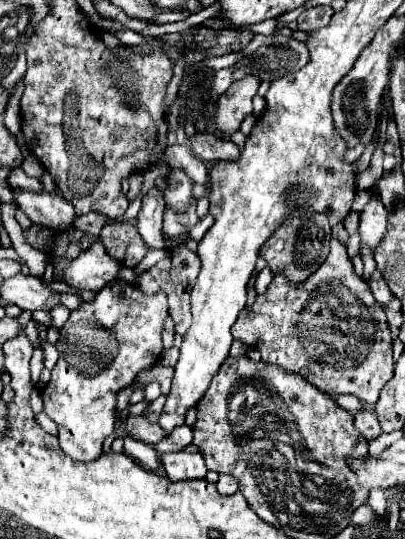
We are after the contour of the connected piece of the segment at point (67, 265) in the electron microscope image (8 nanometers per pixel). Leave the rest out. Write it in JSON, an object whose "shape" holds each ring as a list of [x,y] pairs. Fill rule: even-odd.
{"shape":[[[68,231],[56,237],[56,261],[54,261],[54,271],[62,271],[66,277],[66,283],[70,283],[72,287],[76,287],[78,291],[100,291],[106,283],[114,281],[118,271],[120,271],[120,263],[116,263],[116,259],[108,257],[108,253],[104,251],[100,239],[96,243],[92,243],[90,249],[82,251],[76,259],[66,259],[64,251],[70,243],[80,241],[82,231]]]}

